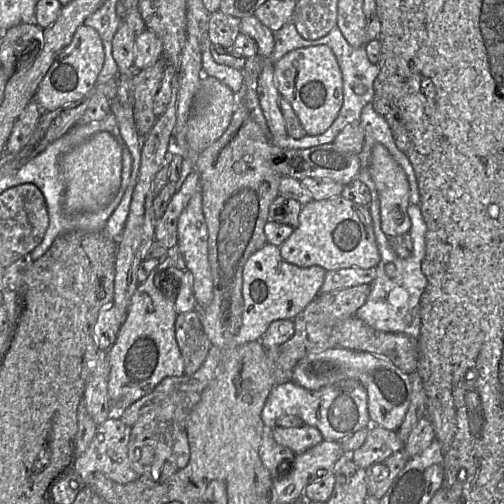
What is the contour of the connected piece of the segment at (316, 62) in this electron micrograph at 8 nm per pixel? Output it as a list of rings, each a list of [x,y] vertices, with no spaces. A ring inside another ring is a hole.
[[[327,45],[297,48],[274,63],[280,96],[289,101],[307,135],[324,133],[336,119],[343,103],[343,79],[333,50]]]

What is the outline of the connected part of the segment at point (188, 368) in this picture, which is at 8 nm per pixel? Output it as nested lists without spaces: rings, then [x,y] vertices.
[[[199,310],[177,315],[175,336],[184,359],[184,373],[192,375],[202,366],[211,348]]]

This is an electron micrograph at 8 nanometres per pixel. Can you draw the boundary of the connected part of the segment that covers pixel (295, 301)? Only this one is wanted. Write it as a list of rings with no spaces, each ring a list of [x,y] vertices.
[[[266,243],[247,260],[243,269],[242,325],[236,335],[238,344],[261,340],[272,322],[293,320],[321,292],[327,271],[320,266],[298,267],[287,263],[278,246]]]

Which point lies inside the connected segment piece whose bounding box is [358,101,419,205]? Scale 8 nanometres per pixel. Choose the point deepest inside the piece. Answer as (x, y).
(376, 130)

